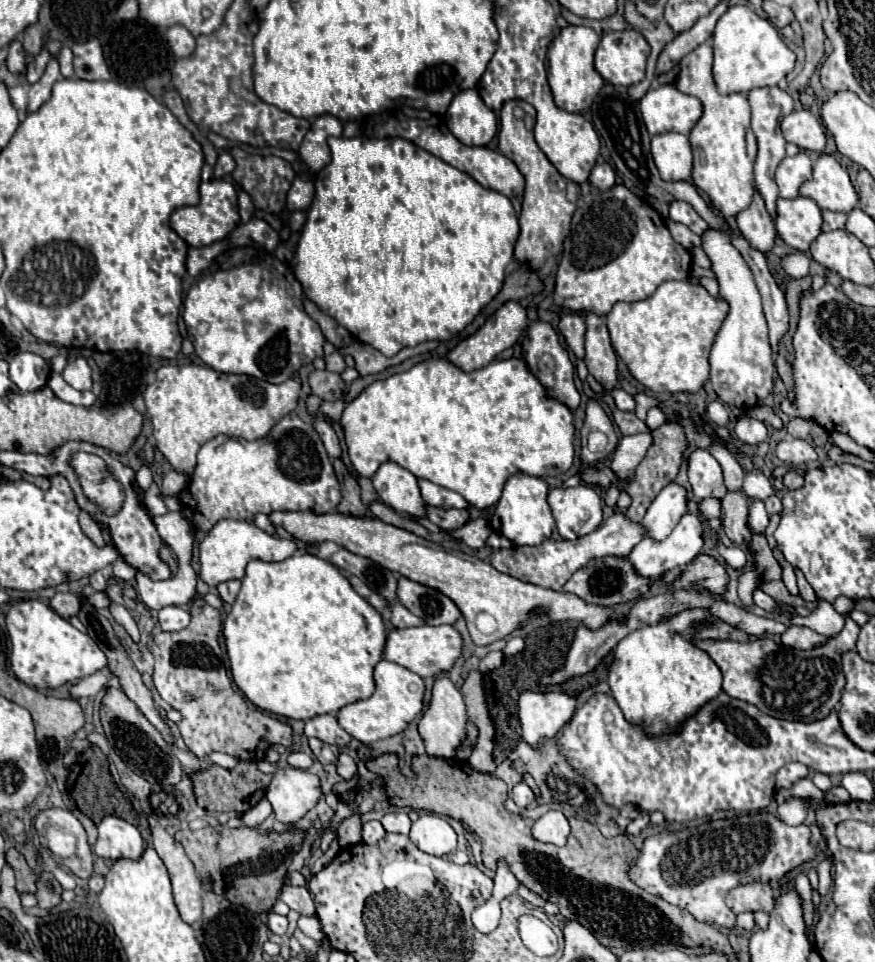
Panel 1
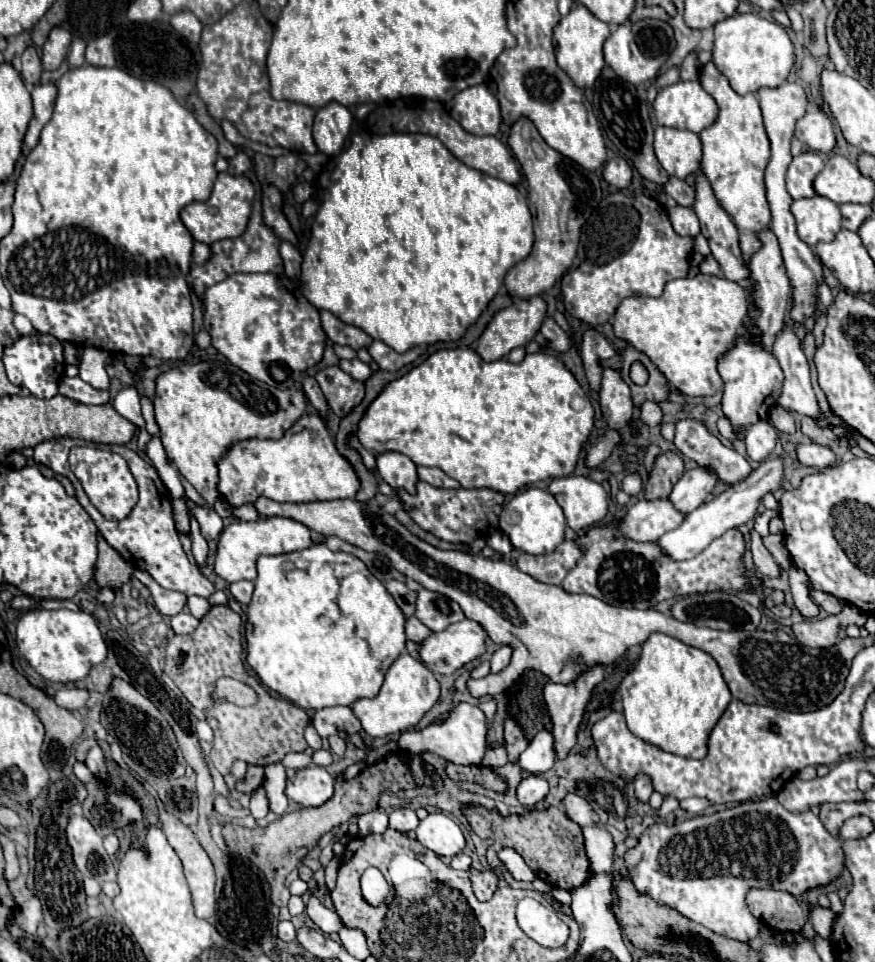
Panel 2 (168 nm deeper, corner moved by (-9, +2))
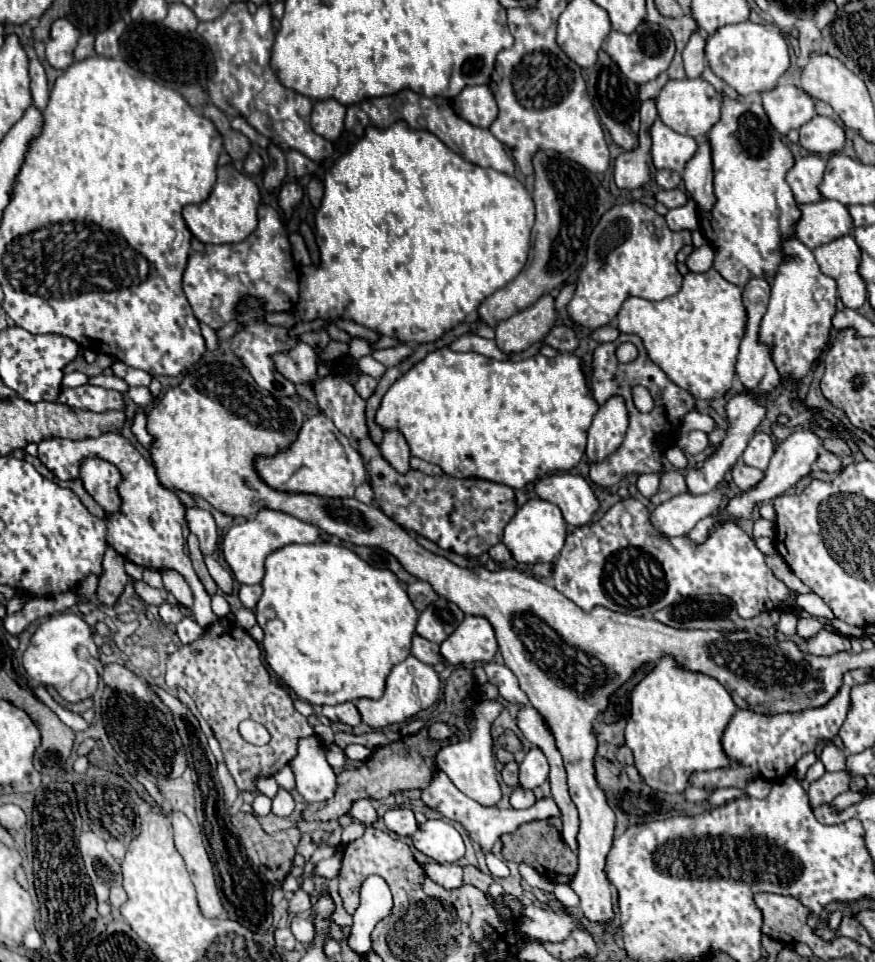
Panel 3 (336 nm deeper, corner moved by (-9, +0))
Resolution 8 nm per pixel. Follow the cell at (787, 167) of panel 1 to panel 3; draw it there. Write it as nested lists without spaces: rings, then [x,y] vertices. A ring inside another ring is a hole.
[[[807,154],[797,158],[793,168],[787,172],[787,184],[795,196],[797,204],[821,200],[819,182],[825,172],[825,162],[817,154]]]

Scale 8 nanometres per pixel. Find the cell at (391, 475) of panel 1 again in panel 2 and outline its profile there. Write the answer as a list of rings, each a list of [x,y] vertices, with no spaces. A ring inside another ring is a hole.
[[[383,452],[377,456],[379,476],[393,488],[403,488],[409,494],[415,492],[417,470],[415,464],[401,452]]]

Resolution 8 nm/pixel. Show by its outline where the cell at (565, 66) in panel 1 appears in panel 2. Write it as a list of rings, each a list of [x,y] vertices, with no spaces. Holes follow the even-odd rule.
[[[575,4],[567,16],[559,20],[553,32],[553,40],[557,40],[557,62],[567,70],[567,74],[573,78],[573,82],[579,88],[593,86],[595,78],[599,76],[599,70],[603,70],[603,42],[609,38],[611,30],[609,24],[599,20],[591,10],[587,10],[583,4]]]

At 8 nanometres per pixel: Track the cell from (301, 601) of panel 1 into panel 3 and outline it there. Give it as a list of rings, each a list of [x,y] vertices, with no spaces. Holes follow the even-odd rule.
[[[329,542],[289,544],[267,556],[261,586],[263,594],[253,612],[265,632],[261,644],[265,662],[281,684],[313,706],[343,704],[359,698],[379,700],[383,696],[387,674],[409,656],[417,624],[417,612],[393,572],[369,566],[345,546]]]

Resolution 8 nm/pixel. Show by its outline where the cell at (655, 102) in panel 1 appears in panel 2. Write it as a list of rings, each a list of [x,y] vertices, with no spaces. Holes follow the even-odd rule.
[[[697,80],[675,82],[661,90],[653,102],[659,126],[685,128],[695,134],[717,120],[719,106]]]

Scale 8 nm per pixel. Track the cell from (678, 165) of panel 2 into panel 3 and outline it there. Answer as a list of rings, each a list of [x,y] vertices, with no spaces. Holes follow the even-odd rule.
[[[659,118],[651,126],[651,138],[653,138],[651,156],[657,170],[683,172],[691,156],[697,152],[695,138],[671,130]]]

